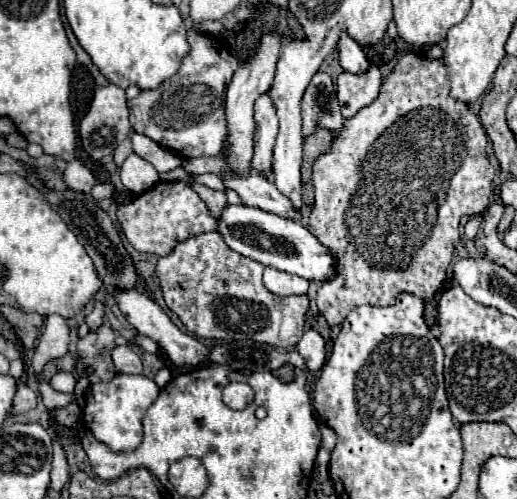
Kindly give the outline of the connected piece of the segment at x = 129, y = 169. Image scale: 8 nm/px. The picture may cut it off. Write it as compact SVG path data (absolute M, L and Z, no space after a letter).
M130 154L120 168L120 178L128 190L142 194L158 182L158 172L148 160L140 158L138 154Z

